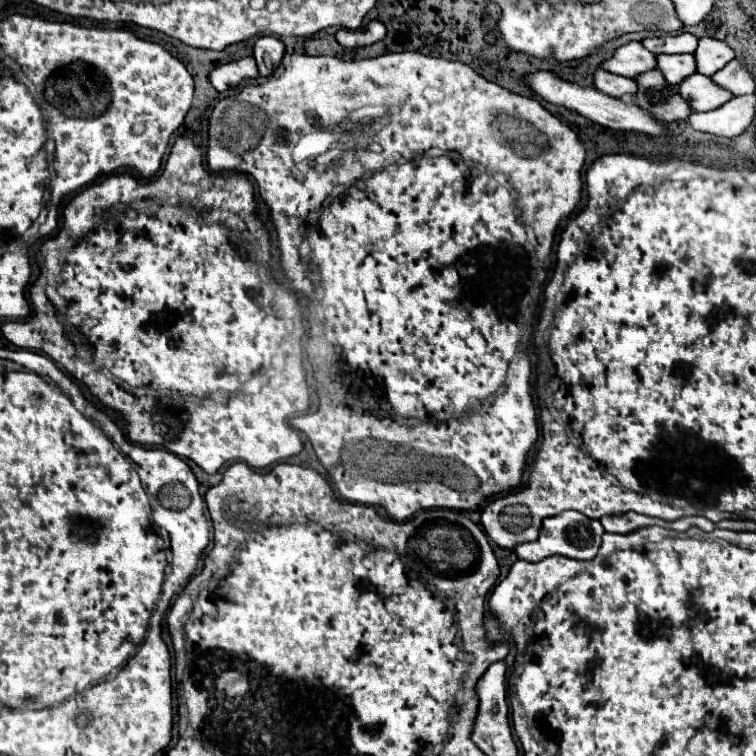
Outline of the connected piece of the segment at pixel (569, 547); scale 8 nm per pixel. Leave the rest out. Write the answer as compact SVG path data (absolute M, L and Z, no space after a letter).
M566 511L566 513L558 513L550 519L546 519L542 523L542 529L540 529L540 537L532 543L518 543L514 547L518 559L524 559L524 561L542 561L546 557L552 557L552 555L564 555L564 557L570 557L570 559L580 559L580 561L588 561L588 559L594 559L598 549L600 549L600 543L602 543L602 535L604 535L604 527L600 525L600 521L594 521L582 513L576 513L576 511Z

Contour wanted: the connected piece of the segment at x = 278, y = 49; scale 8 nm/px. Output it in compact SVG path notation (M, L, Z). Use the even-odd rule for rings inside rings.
M260 37L254 45L254 59L258 63L258 69L260 69L260 75L262 77L268 77L272 75L272 71L280 65L282 57L284 57L284 43L276 37ZM268 63L272 65L272 69L268 67Z

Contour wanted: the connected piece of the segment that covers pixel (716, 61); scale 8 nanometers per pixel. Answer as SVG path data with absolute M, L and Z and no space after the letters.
M702 37L694 55L698 63L698 73L702 75L714 75L736 57L734 49L728 43L712 37Z

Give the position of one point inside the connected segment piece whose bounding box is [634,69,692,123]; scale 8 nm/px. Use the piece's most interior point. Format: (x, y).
(653, 95)

